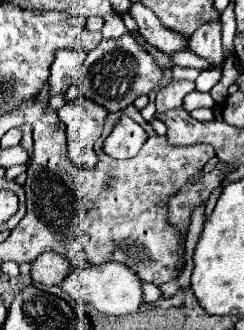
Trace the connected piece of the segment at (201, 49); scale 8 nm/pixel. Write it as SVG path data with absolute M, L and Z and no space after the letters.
M209 21L207 25L201 25L189 39L189 49L219 65L223 61L223 49L221 49L221 21Z

